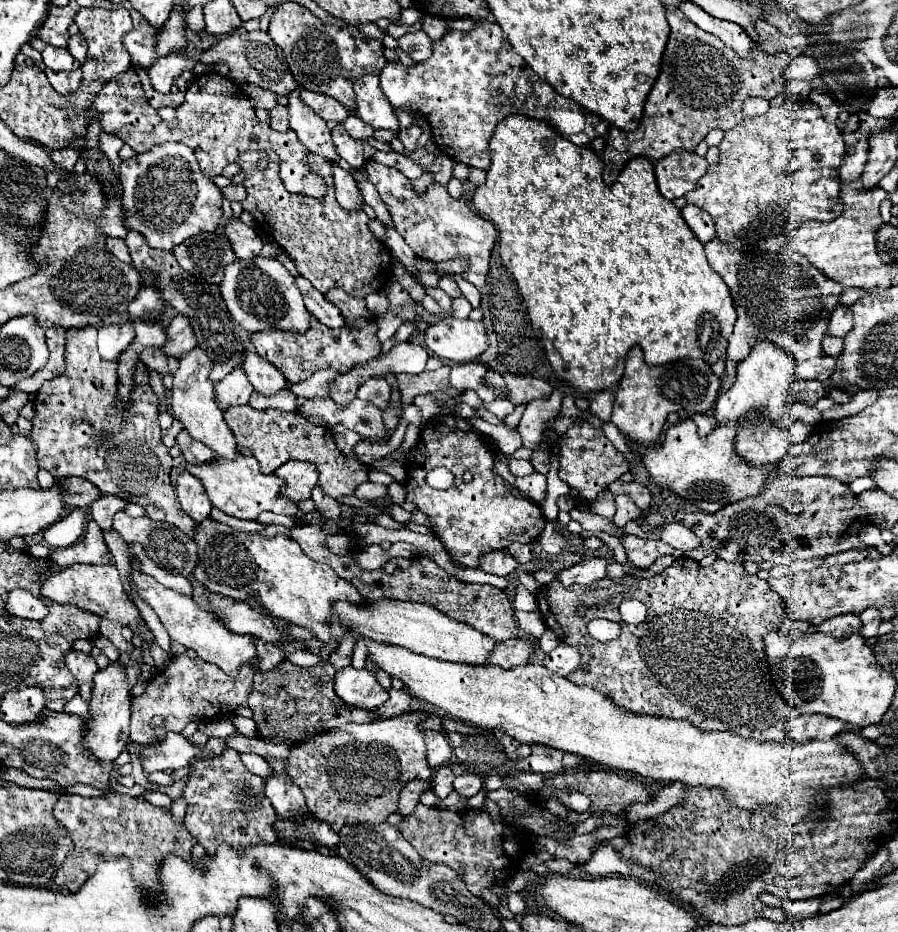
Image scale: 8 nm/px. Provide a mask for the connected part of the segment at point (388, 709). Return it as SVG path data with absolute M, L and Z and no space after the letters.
M390 689L388 695L390 695L388 701L384 705L380 705L378 709L374 709L382 719L398 717L398 715L408 711L410 701L412 701L412 695L410 695L408 689Z

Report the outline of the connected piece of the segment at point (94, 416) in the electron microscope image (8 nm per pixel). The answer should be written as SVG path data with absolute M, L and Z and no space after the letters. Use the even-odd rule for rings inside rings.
M88 325L84 329L66 329L66 351L64 351L64 373L56 375L54 379L46 381L40 391L36 393L36 415L32 419L32 433L30 435L36 443L38 453L38 467L46 469L54 477L84 477L102 495L116 495L124 501L136 503L144 507L146 517L152 521L166 521L182 529L188 537L192 537L196 523L182 511L176 499L176 491L170 485L170 469L172 457L168 447L160 439L160 425L158 425L158 397L148 383L148 373L144 365L136 365L132 393L128 405L118 405L118 359L106 361L100 357L96 347L96 327ZM100 433L108 437L100 441Z

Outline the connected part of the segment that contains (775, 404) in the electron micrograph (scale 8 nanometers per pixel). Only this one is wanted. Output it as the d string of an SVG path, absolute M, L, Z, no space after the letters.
M758 341L754 345L754 349L750 351L750 355L738 363L738 373L734 377L732 387L728 391L720 391L720 395L716 399L716 409L714 409L716 419L718 421L738 421L746 413L756 409L756 411L762 411L774 423L780 421L788 413L800 415L802 421L812 421L812 419L814 419L814 423L820 421L820 413L814 411L814 415L812 415L812 409L806 405L794 403L794 405L786 407L786 397L788 397L788 391L792 385L794 367L796 367L796 363L790 353L786 353L784 349L776 347L770 341Z

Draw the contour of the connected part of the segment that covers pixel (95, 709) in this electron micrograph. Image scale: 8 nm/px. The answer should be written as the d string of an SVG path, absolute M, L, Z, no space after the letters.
M118 661L110 663L104 671L98 671L94 677L90 711L84 717L84 747L98 759L98 761L114 761L128 743L128 723L130 723L130 691L124 667Z

